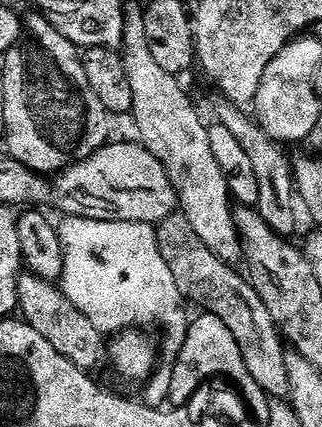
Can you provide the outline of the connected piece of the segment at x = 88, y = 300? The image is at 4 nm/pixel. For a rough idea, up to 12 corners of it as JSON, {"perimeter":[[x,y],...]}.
{"perimeter":[[63,217],[63,294],[104,336],[166,333],[141,401],[170,401],[190,327],[148,222]]}

